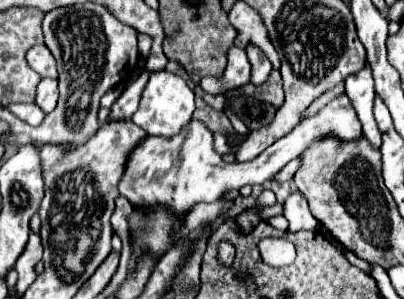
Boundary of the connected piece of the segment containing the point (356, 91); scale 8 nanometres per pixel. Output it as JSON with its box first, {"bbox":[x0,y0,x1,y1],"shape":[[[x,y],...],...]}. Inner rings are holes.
{"bbox":[345,64,381,148],"shape":[[[365,64],[363,70],[359,70],[357,74],[351,74],[345,80],[345,88],[347,88],[347,96],[357,112],[359,122],[363,124],[363,134],[365,138],[371,142],[371,146],[379,148],[381,146],[381,132],[375,124],[373,118],[373,100],[375,100],[375,88],[373,88],[373,74],[371,74],[371,66]]]}

